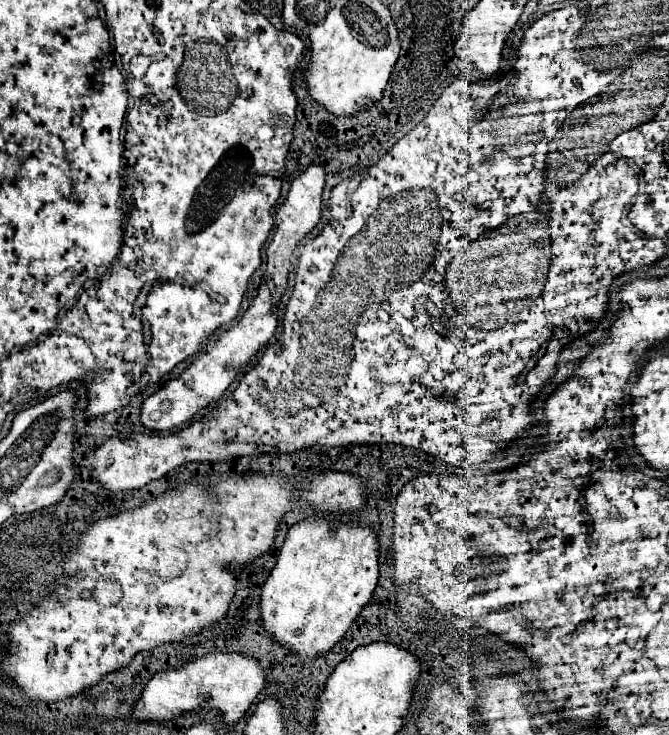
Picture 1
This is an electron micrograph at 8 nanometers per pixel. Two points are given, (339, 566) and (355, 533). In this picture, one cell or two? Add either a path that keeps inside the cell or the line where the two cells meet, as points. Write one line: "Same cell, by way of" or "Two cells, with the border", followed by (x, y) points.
Same cell, by way of (350, 551)

